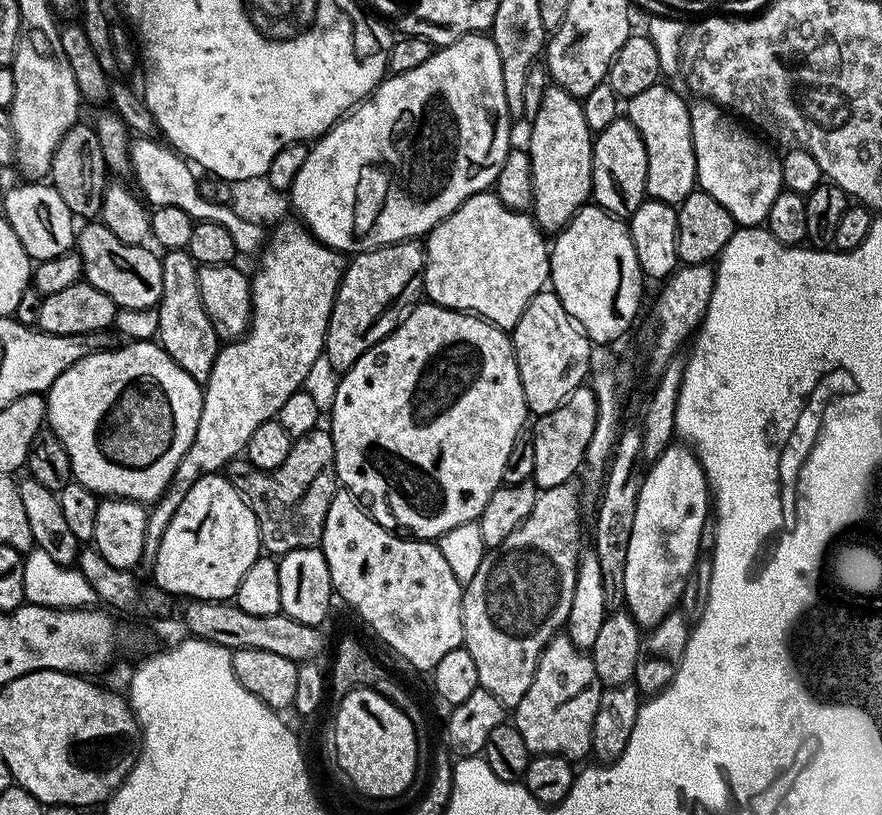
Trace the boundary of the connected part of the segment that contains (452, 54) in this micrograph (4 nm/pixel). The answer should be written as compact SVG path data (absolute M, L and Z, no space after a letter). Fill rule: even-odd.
M473 34L458 38L452 44L437 47L422 66L415 70L406 70L406 74L389 75L381 80L380 85L364 97L351 112L340 117L323 136L309 147L306 163L298 170L290 189L292 208L301 224L311 232L312 237L321 240L336 252L355 254L368 248L381 248L383 244L397 244L403 240L415 240L427 237L433 226L442 222L466 198L479 192L487 192L495 185L498 170L502 170L502 162L506 162L506 154L510 147L508 141L508 107L506 106L506 90L502 90L502 62L498 58L498 50L494 46L491 35Z

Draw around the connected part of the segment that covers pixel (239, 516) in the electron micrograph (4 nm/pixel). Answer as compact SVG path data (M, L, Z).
M227 475L203 476L182 498L178 514L170 518L151 575L157 588L173 597L228 602L235 597L246 570L262 554L258 522Z

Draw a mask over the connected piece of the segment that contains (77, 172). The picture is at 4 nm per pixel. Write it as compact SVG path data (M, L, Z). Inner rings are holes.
M78 122L70 130L66 130L50 162L50 183L58 190L58 194L62 194L62 202L70 206L73 217L99 217L104 191L110 183L110 173L102 158L102 146L98 143L98 134L93 130L91 123Z

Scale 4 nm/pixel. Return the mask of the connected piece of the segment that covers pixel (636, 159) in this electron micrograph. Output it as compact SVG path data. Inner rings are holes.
M618 118L606 126L606 130L595 133L592 141L592 195L591 199L606 209L612 216L631 218L634 210L642 206L646 198L646 146L642 142L642 134L626 118Z

